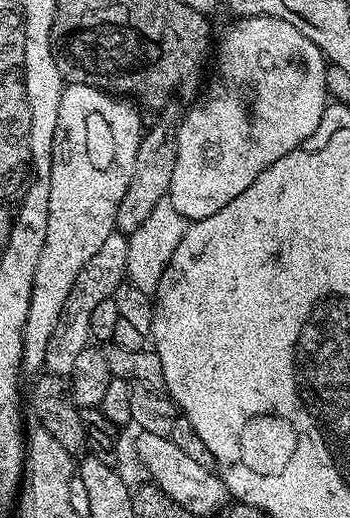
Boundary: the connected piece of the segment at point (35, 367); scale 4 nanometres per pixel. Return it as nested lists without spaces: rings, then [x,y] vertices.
[[[84,83],[64,86],[61,93],[55,126],[55,144],[51,146],[45,245],[37,261],[37,273],[33,273],[33,293],[29,297],[29,313],[23,326],[21,371],[24,376],[35,377],[44,370],[45,345],[49,345],[49,337],[53,337],[57,317],[61,317],[61,309],[65,309],[65,300],[69,297],[69,289],[73,289],[73,281],[77,281],[77,273],[85,269],[85,261],[89,261],[89,257],[97,253],[97,248],[105,242],[105,237],[109,237],[117,229],[117,205],[121,205],[121,197],[125,197],[125,189],[129,189],[129,181],[133,181],[139,140],[145,130],[145,122],[143,123],[135,107],[138,106],[126,98],[98,91]]]

